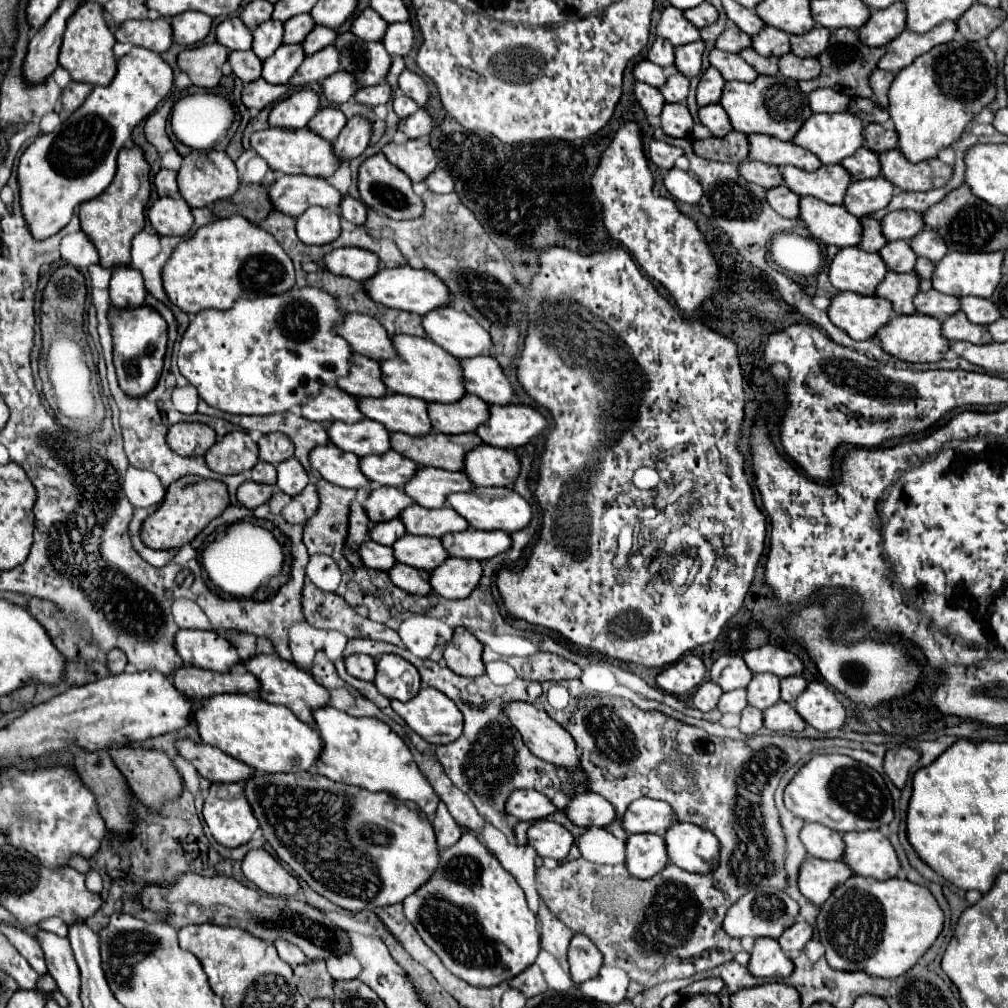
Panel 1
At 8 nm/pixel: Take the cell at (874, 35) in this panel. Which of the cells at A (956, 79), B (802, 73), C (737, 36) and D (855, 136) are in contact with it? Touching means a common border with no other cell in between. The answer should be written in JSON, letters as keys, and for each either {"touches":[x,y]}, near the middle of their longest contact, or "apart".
{"A":"apart","B":"apart","C":"apart","D":"apart"}

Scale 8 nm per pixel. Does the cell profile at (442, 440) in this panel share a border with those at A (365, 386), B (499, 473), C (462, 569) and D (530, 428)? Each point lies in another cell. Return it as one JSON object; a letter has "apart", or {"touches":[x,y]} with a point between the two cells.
{"A":"apart","B":{"touches":[467,453]},"C":"apart","D":{"touches":[479,437]}}

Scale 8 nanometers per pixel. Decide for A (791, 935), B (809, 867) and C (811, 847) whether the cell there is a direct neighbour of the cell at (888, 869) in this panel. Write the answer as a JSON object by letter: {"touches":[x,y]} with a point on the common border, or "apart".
{"A":"apart","B":{"touches":[847,866]},"C":{"touches":[844,845]}}

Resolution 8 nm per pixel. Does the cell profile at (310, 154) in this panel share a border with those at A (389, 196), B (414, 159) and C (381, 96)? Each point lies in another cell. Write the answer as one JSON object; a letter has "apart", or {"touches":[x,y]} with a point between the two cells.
{"A":"apart","B":"apart","C":"apart"}

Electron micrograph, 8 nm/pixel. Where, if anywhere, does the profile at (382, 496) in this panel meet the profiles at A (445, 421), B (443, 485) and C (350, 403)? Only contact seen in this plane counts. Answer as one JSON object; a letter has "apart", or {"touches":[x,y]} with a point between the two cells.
{"A":"apart","B":{"touches":[409,495]},"C":"apart"}

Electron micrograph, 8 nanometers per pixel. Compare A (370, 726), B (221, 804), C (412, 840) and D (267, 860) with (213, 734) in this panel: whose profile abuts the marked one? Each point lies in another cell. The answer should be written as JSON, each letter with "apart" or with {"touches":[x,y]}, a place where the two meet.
{"A":{"touches":[321,746]},"B":"apart","C":{"touches":[249,765]},"D":"apart"}

